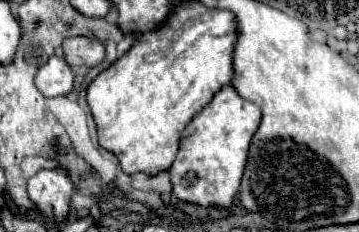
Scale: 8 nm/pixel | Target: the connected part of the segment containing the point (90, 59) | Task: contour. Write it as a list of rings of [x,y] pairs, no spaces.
[[[68,38],[62,44],[62,52],[64,52],[64,60],[70,66],[86,66],[86,68],[94,68],[98,66],[104,56],[106,56],[106,46],[102,40],[96,38]]]

